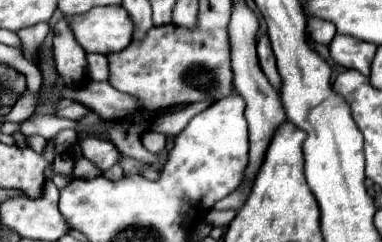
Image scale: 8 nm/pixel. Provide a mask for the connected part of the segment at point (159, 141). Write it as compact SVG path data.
M148 132L142 138L142 142L144 142L144 148L146 150L150 150L154 154L160 154L164 150L164 146L166 146L166 136L164 134L158 134L158 132Z

